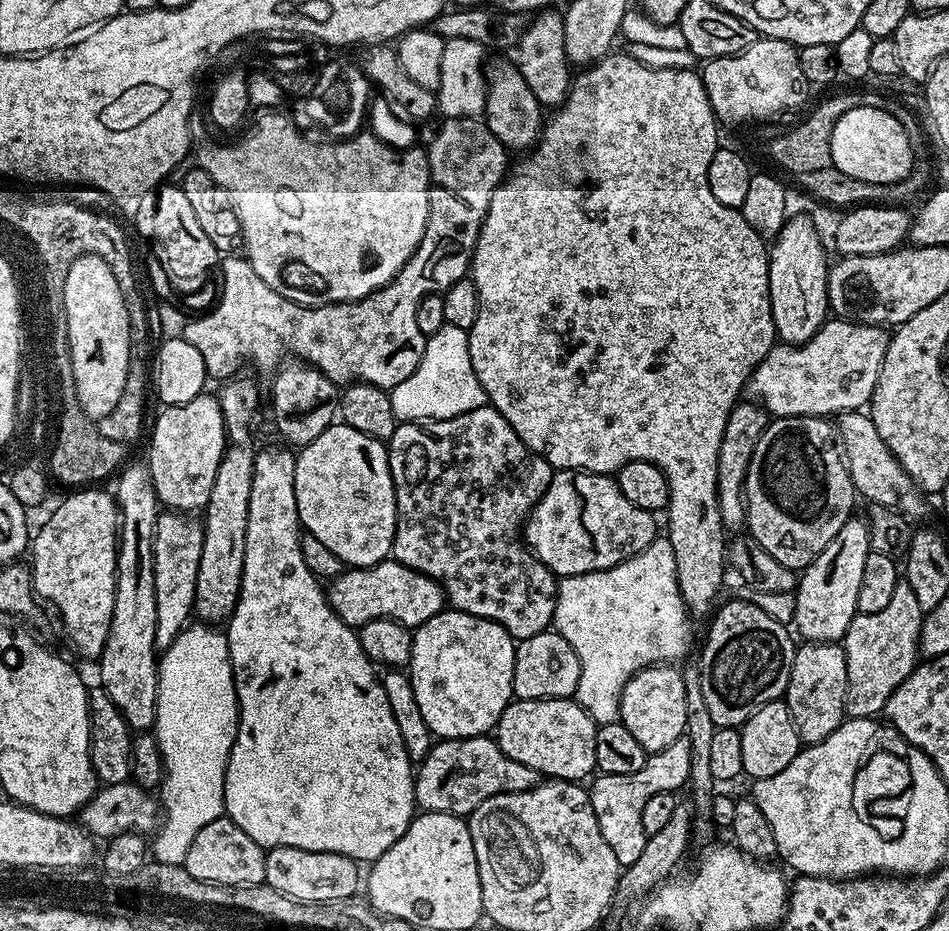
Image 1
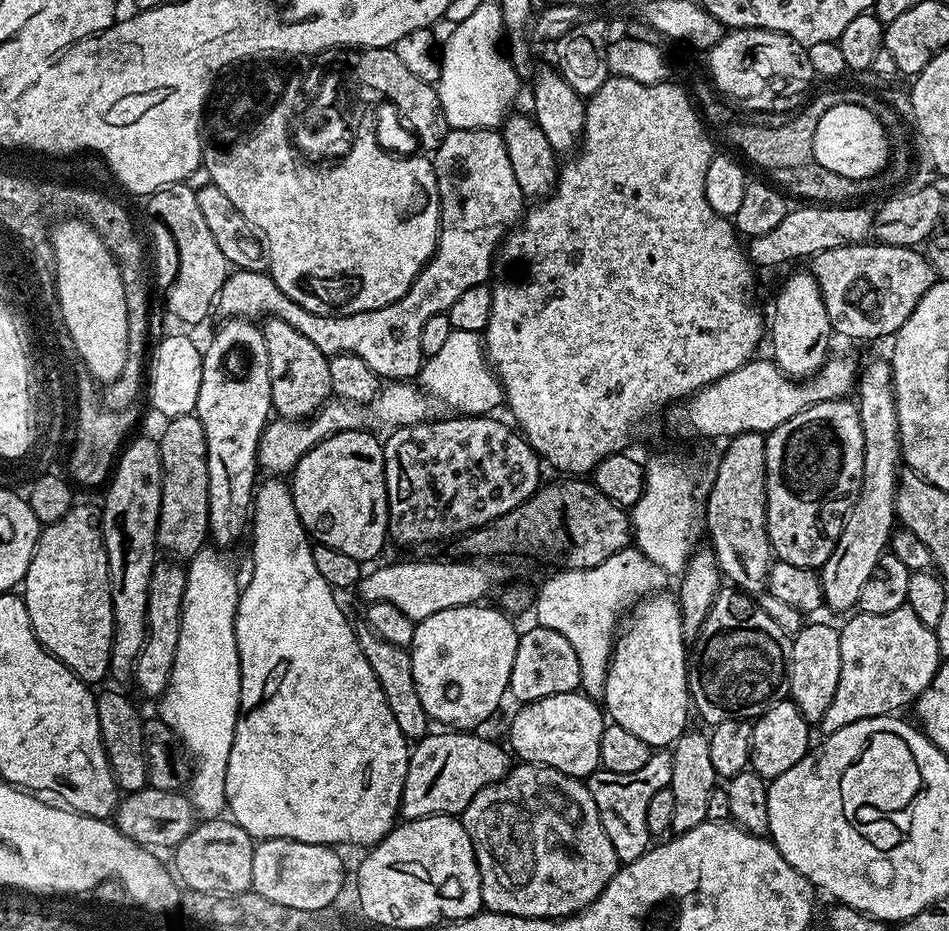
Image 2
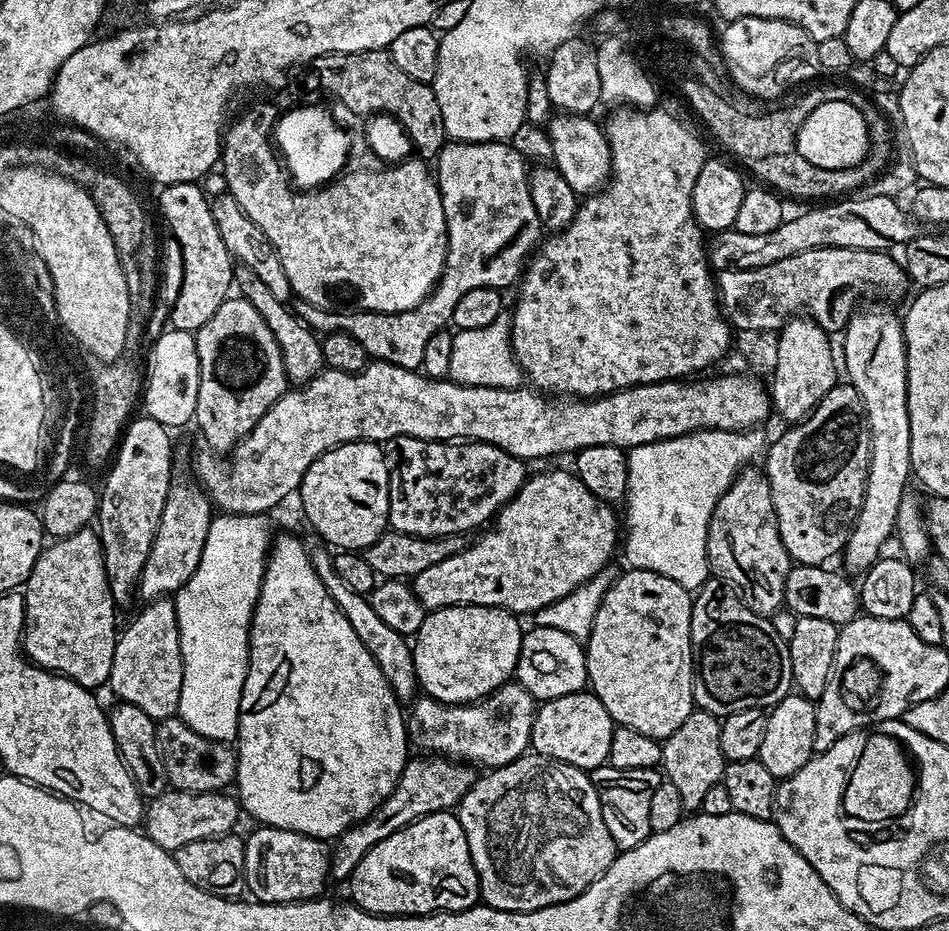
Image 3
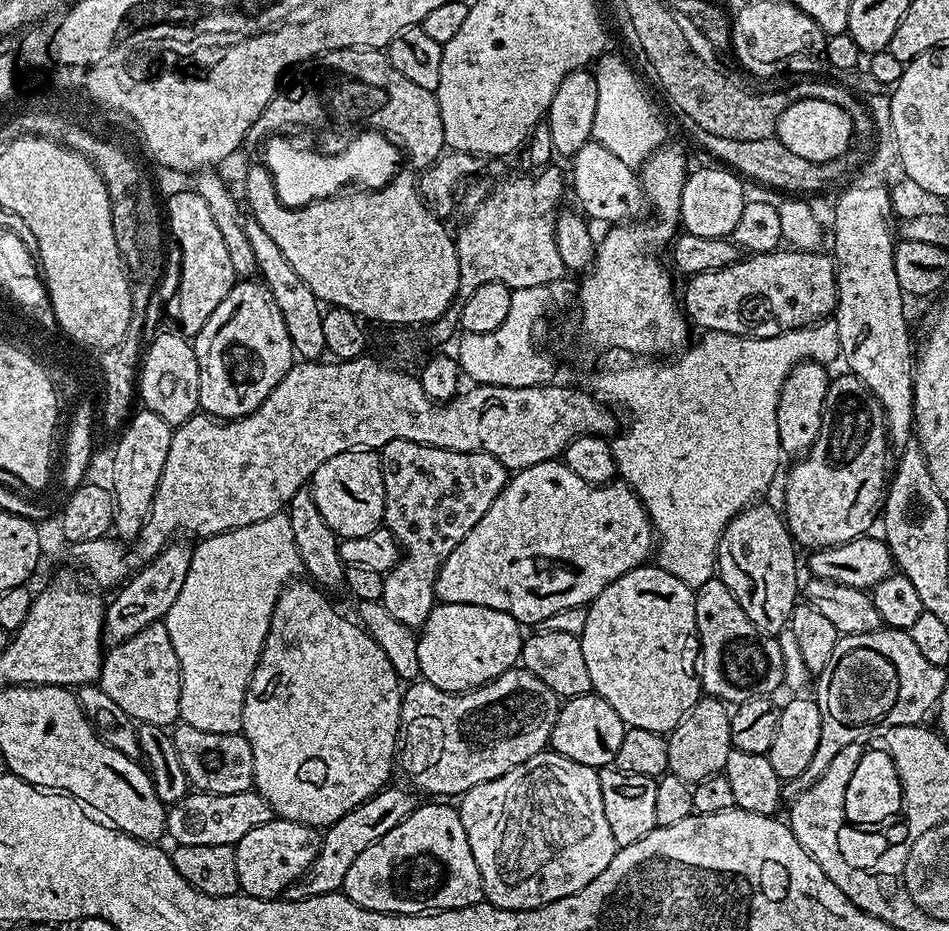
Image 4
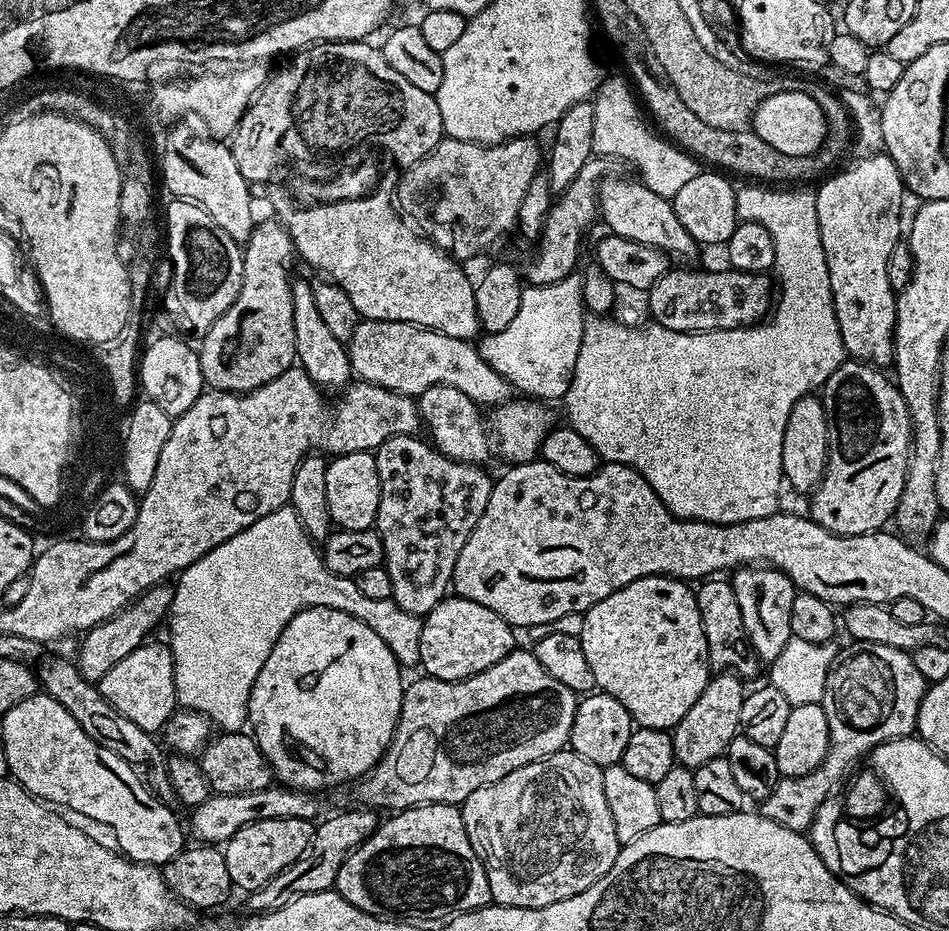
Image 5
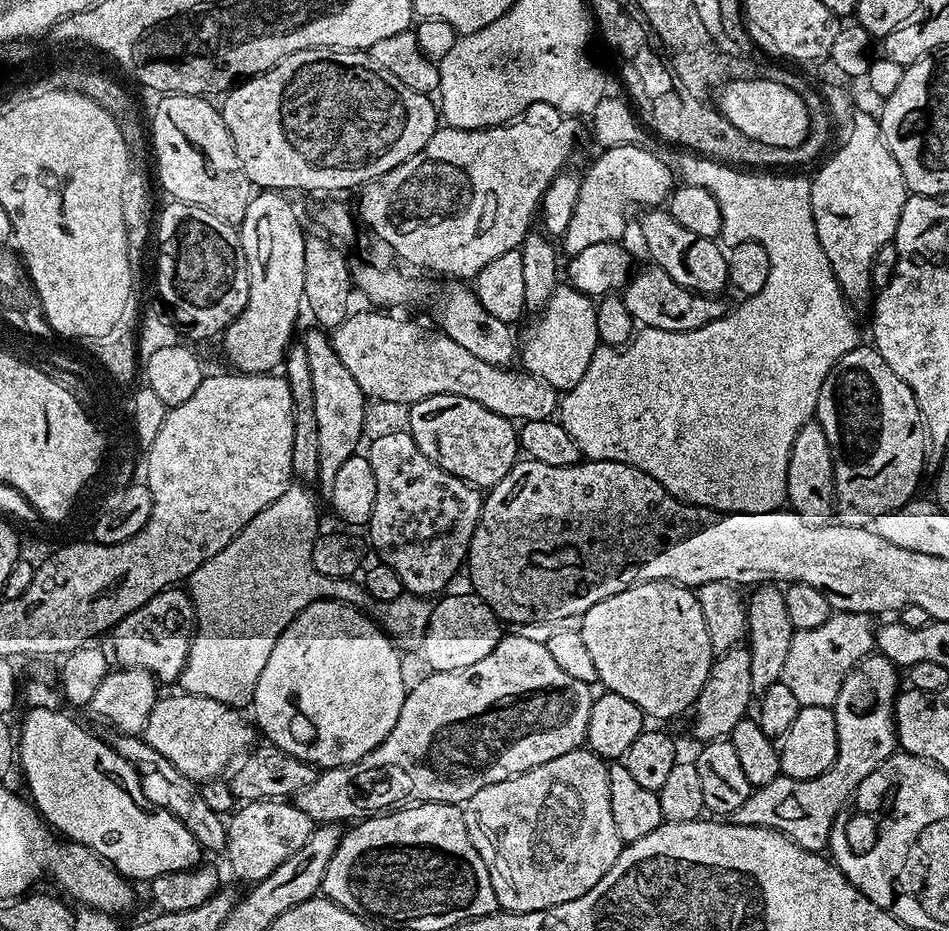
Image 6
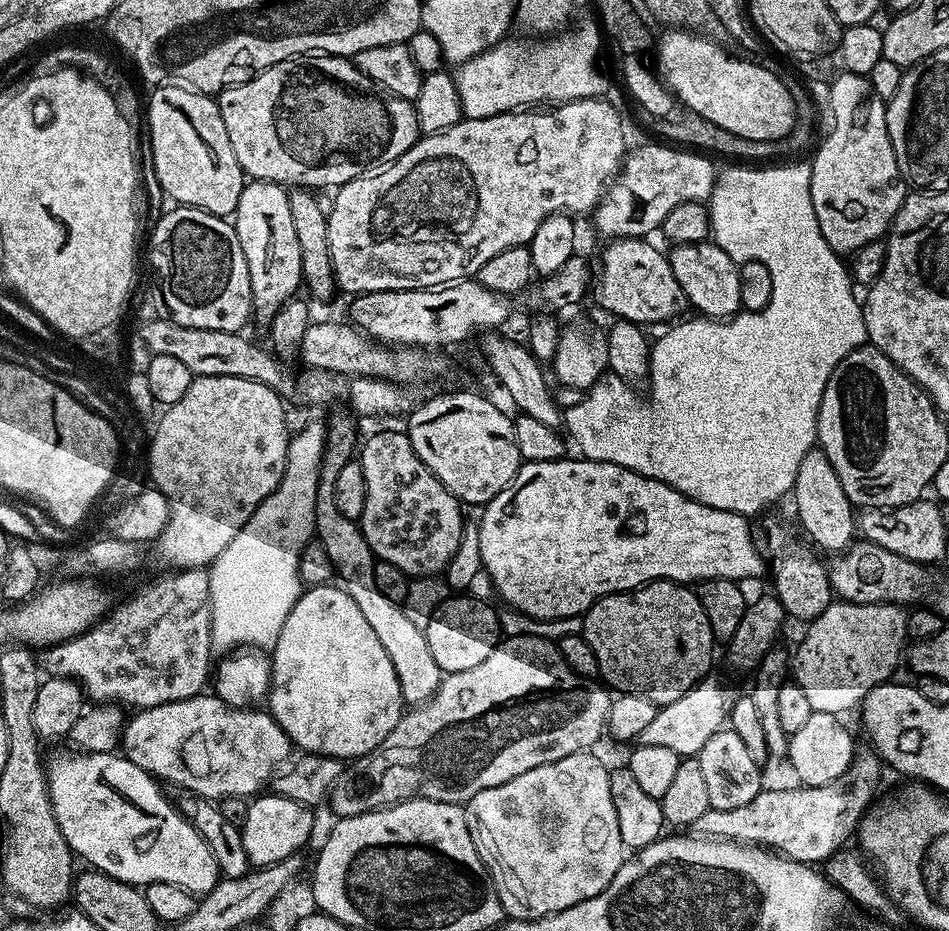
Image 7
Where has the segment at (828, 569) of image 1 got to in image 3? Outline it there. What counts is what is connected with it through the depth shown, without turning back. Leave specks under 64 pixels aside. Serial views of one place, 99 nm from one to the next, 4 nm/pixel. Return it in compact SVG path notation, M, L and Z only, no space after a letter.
M891 307L864 308L861 312L853 311L849 315L844 332L844 356L842 352L842 368L848 371L847 383L858 390L864 403L864 413L868 415L868 433L870 434L870 462L866 490L856 523L842 553L843 567L849 573L863 574L875 560L880 559L885 551L884 543L894 536L898 506L902 503L902 494L909 491L908 480L913 479L910 462L910 410L908 409L908 371L906 370L906 346L904 345L904 326L899 315L891 312Z

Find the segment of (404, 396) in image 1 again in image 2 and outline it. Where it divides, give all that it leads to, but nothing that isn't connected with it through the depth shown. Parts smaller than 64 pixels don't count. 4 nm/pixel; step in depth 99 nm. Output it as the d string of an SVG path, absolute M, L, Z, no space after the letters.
M466 330L452 331L450 338L446 338L446 346L442 346L442 350L438 350L438 354L427 357L423 361L418 384L433 401L441 400L446 407L453 408L453 413L456 414L469 416L492 414L497 411L495 408L499 404L501 407L505 403L504 387L500 385L500 379L496 377L491 364L488 362L488 357L484 355L481 337L475 332L467 332Z

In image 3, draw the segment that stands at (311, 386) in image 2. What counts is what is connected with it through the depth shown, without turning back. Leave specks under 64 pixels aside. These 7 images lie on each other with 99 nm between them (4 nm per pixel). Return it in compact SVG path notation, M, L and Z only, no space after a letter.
M236 264L234 268L234 288L241 297L247 299L255 310L258 310L262 318L274 334L278 342L278 349L282 354L282 362L285 364L285 374L293 385L307 384L325 367L323 346L321 337L313 329L309 328L295 311L285 301L274 298L273 292L263 284L250 270L250 266Z

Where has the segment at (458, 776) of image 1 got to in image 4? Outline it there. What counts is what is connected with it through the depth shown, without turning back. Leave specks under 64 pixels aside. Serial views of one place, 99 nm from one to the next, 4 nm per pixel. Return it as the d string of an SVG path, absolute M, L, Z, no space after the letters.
M386 786L380 792L376 792L366 802L354 806L350 814L344 814L342 818L338 818L338 822L327 828L314 862L290 885L286 893L287 899L305 900L325 896L331 892L340 892L343 889L346 870L350 870L350 865L358 858L358 854L362 854L366 846L378 842L382 834L390 834L394 826L401 824L418 807L418 800L415 800L417 797L407 787L404 787L405 789L392 787Z

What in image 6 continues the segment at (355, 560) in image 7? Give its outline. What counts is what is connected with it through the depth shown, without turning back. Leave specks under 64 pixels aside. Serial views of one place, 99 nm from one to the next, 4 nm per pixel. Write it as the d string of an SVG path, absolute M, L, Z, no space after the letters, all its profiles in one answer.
M312 326L302 338L309 362L310 377L314 392L314 418L318 418L318 470L319 487L331 489L334 474L338 474L342 462L346 458L357 455L360 435L364 432L364 403L366 397L363 390L350 378L350 370L342 363L342 358L334 354L332 341L327 331Z

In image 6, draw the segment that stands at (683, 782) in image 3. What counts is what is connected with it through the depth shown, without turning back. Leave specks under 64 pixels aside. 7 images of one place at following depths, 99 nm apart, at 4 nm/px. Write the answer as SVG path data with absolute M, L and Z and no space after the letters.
M737 646L728 652L719 653L713 659L712 669L698 694L694 705L696 717L692 720L692 732L700 742L723 740L731 737L734 726L745 719L744 712L753 707L754 693L750 686L750 654L747 647Z

